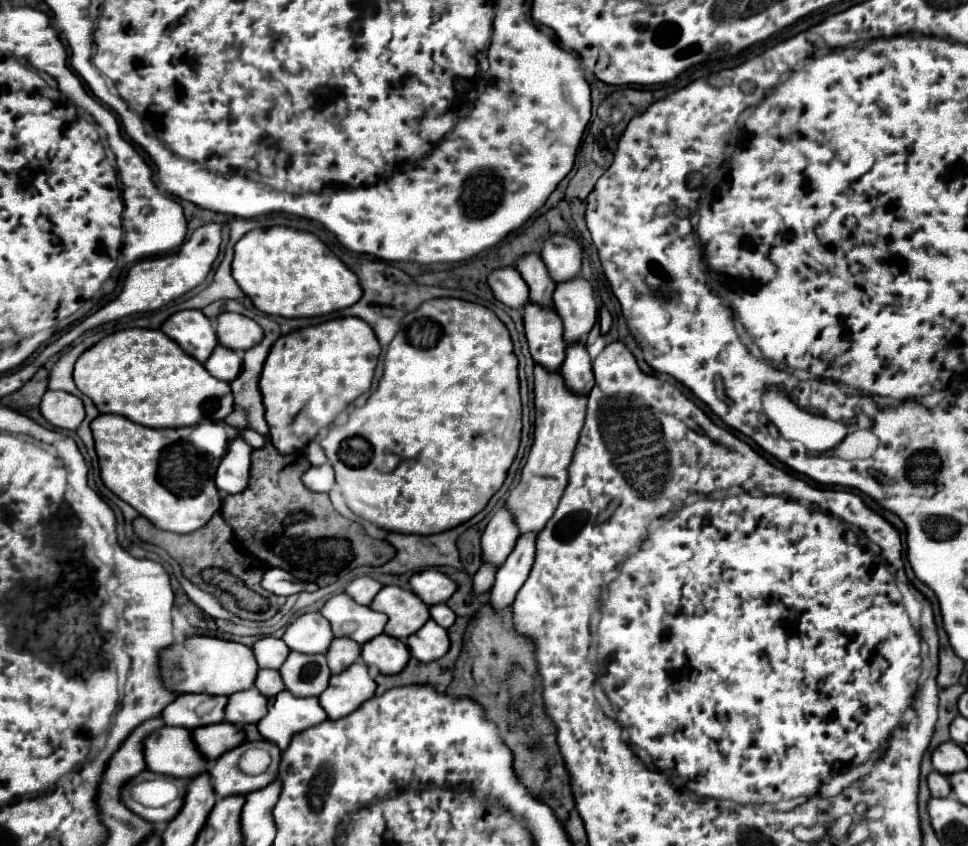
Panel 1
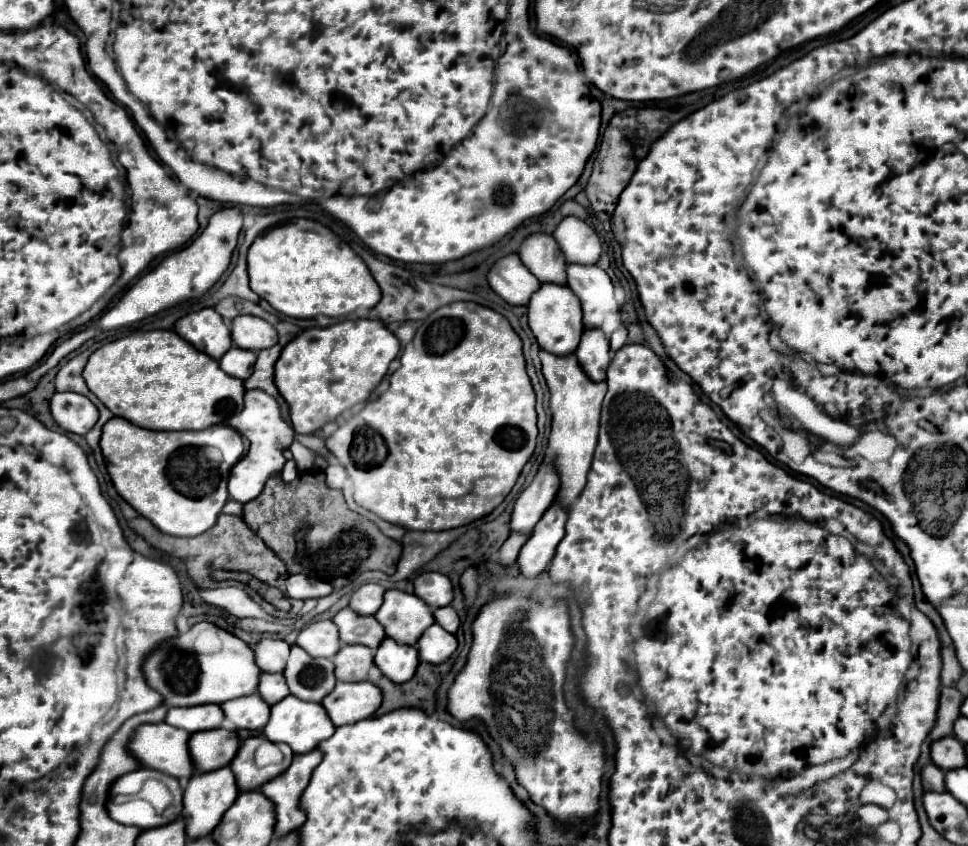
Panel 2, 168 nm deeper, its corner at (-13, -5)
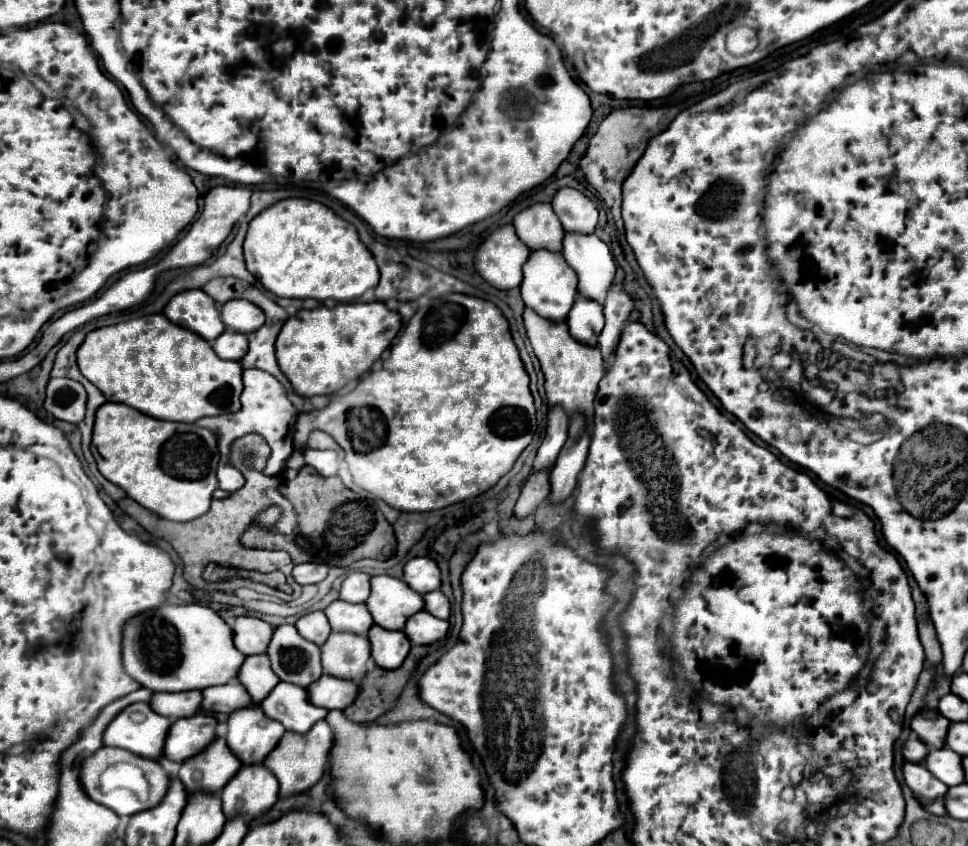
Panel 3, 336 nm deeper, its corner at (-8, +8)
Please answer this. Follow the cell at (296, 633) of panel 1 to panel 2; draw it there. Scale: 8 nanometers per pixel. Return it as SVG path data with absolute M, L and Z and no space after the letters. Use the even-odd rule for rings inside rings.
M321 619L307 625L299 633L297 645L305 649L311 657L327 657L327 659L335 657L335 653L341 649L337 627L329 619Z

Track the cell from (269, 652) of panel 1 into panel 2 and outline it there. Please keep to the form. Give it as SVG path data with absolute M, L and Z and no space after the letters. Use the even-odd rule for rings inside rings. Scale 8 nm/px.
M261 639L255 651L255 663L265 673L281 673L289 659L289 645L281 639Z

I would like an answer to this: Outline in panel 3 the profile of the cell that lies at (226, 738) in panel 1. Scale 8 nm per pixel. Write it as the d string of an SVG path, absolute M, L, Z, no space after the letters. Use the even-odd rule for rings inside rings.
M196 714L190 718L176 720L166 736L164 756L174 762L184 762L186 758L202 752L216 738L216 720L206 714Z

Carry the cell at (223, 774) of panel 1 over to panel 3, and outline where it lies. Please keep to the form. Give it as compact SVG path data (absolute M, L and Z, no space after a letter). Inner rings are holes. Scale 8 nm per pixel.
M246 706L234 710L228 716L228 734L226 734L228 746L230 746L230 728L232 728L232 752L240 758L242 764L262 762L286 732L284 726L278 720L268 718L260 706Z

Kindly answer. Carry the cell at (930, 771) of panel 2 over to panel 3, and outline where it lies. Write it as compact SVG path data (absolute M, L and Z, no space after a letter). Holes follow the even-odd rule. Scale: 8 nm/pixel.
M910 736L902 748L902 754L910 762L922 762L928 754L928 746L922 740L918 740L916 736Z

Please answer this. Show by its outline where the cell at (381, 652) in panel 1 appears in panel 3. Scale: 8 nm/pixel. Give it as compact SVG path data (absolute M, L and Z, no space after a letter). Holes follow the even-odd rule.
M372 626L368 632L368 640L372 646L372 658L380 668L392 670L398 668L410 652L410 640L406 634L382 630L380 626Z

